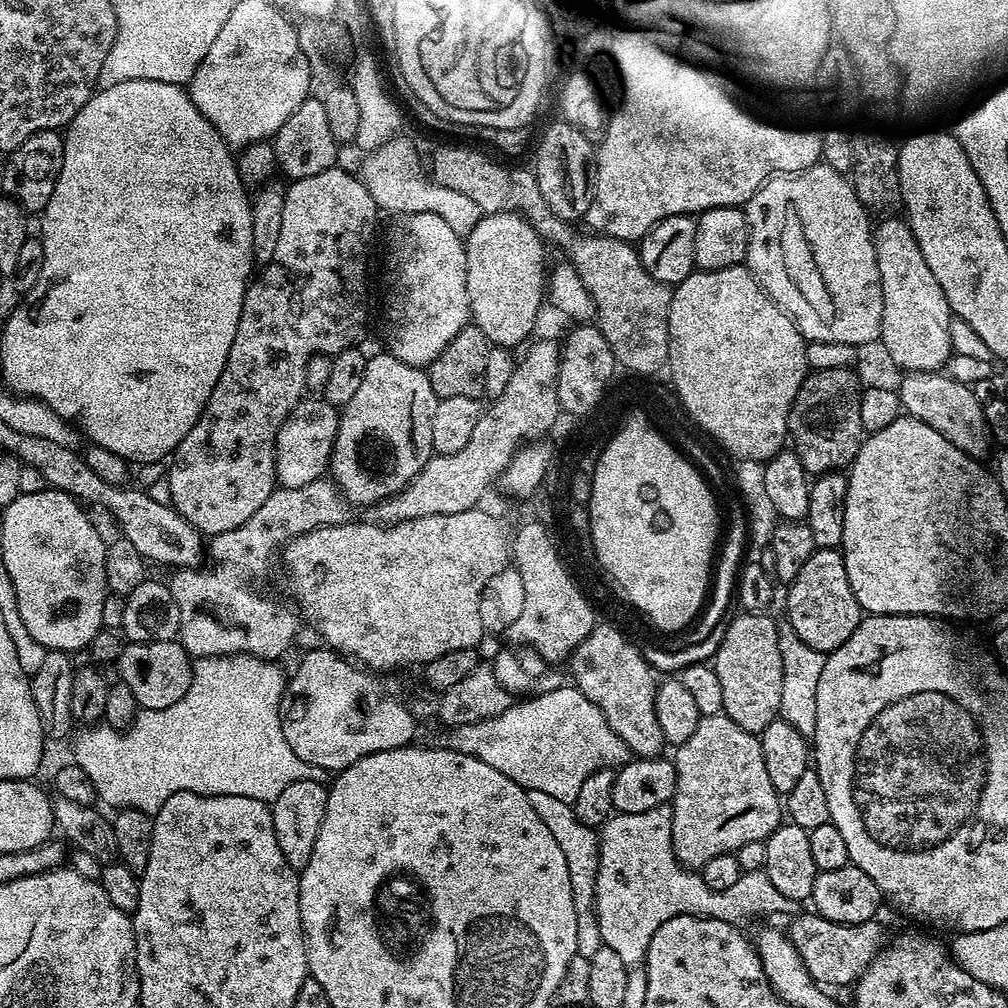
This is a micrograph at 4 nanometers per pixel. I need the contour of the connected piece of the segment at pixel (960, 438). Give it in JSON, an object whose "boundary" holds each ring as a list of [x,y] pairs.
{"boundary":[[[939,371],[909,372],[903,378],[898,391],[901,407],[907,415],[938,430],[956,449],[962,449],[972,459],[980,460],[989,452],[994,432],[986,422],[983,405],[974,398],[969,385]]]}

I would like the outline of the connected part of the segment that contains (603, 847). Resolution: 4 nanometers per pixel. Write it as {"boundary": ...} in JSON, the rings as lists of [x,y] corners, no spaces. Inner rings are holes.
{"boundary":[[[665,806],[646,810],[642,814],[626,814],[621,812],[607,820],[598,832],[599,868],[596,874],[595,907],[596,920],[600,924],[603,945],[614,950],[622,962],[629,966],[641,965],[648,954],[648,947],[653,934],[666,922],[675,916],[709,916],[712,920],[741,922],[747,916],[768,916],[771,912],[797,911],[797,901],[786,898],[770,882],[763,871],[744,872],[734,882],[730,890],[711,892],[706,886],[703,875],[689,870],[676,859],[676,851],[672,848],[672,810]]]}

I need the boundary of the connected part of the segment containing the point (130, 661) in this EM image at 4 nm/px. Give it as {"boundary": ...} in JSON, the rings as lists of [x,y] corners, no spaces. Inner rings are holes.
{"boundary":[[[176,640],[153,644],[125,643],[120,650],[118,669],[126,687],[144,710],[162,710],[174,706],[186,694],[192,684],[194,664],[188,651]]]}

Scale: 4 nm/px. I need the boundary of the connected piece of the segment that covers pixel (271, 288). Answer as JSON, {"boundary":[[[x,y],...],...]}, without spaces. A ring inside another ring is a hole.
{"boundary":[[[336,171],[319,172],[316,176],[305,180],[293,180],[287,185],[282,206],[282,230],[278,233],[278,246],[274,250],[274,258],[269,264],[263,265],[261,272],[264,273],[260,278],[253,279],[249,283],[248,291],[244,293],[242,314],[238,322],[238,330],[234,334],[234,342],[230,346],[230,354],[226,358],[226,366],[222,370],[203,412],[200,413],[200,419],[176,447],[176,457],[171,461],[173,464],[170,464],[167,469],[166,479],[170,488],[171,507],[191,528],[195,528],[205,537],[211,538],[245,524],[260,509],[262,502],[266,502],[266,498],[270,498],[270,494],[277,487],[276,439],[280,433],[280,427],[288,421],[289,414],[296,409],[296,405],[301,400],[305,399],[304,383],[306,382],[308,363],[321,354],[335,358],[348,348],[356,348],[359,345],[359,340],[364,336],[364,323],[368,320],[368,239],[371,238],[372,231],[376,228],[378,205],[373,196],[369,194],[363,179],[356,177],[355,180],[354,177],[347,176],[344,172]]]}

